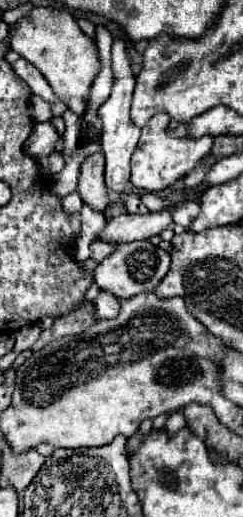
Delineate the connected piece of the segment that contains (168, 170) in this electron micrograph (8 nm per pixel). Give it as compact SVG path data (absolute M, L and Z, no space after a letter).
M162 110L156 112L150 122L142 128L140 142L132 154L132 176L130 182L136 190L142 192L160 192L172 184L178 182L178 178L186 172L190 172L202 158L210 154L212 136L200 136L200 138L174 138L164 130L164 122L170 122L170 116Z

